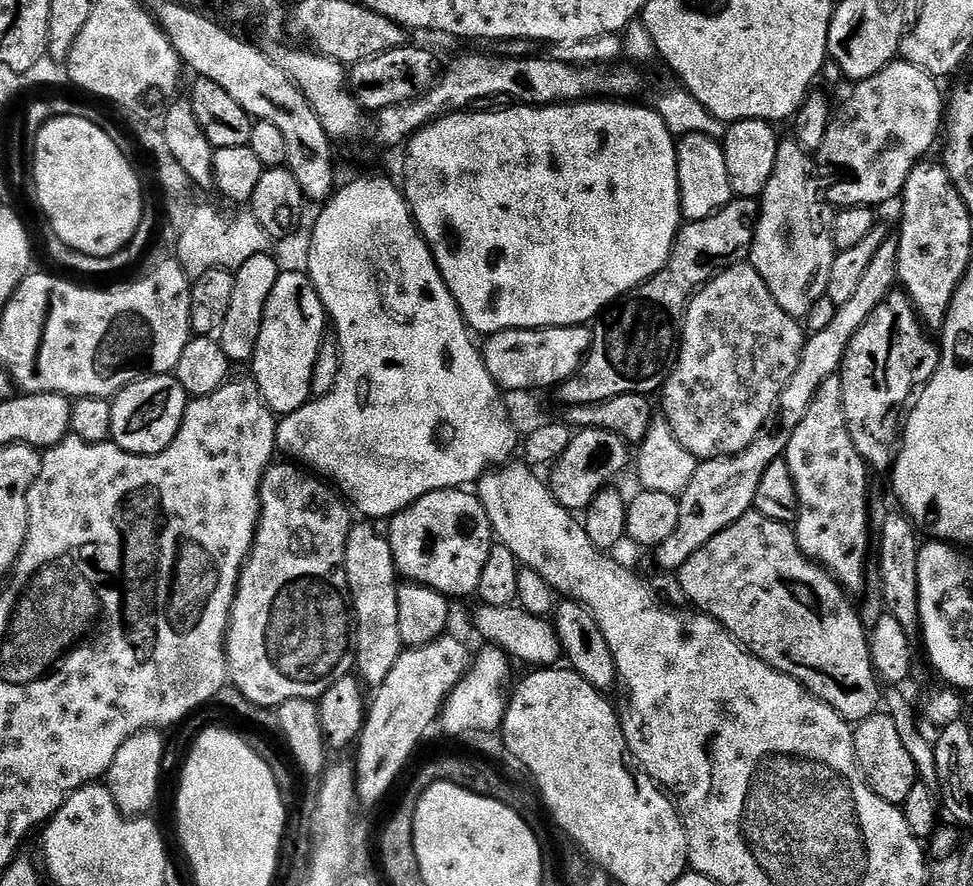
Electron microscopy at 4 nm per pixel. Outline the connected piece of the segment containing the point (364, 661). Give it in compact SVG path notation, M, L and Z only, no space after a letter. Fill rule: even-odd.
M368 522L353 523L346 538L344 573L348 579L350 607L354 613L354 668L363 683L365 680L366 683L372 684L371 686L378 686L384 681L386 674L390 674L394 662L398 662L402 645L398 634L398 573L396 563L387 539L381 533L379 536L371 527L375 528Z

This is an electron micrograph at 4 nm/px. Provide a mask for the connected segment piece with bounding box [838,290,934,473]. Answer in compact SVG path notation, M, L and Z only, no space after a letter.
M893 290L873 310L870 318L866 318L846 350L838 373L842 382L844 414L850 438L873 473L887 473L896 463L898 441L902 436L900 407L909 403L918 385L927 381L930 375L930 364L928 368L924 356L931 352L933 355L934 344L927 338L912 303L903 291Z

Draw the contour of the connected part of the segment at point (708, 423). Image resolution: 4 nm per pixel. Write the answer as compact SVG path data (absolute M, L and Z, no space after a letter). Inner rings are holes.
M741 262L728 265L724 271L718 273L713 280L708 281L689 300L688 307L682 317L682 327L678 332L678 355L667 373L662 389L662 395L664 395L664 412L662 412L662 416L663 419L667 420L674 438L678 438L678 442L682 442L682 446L686 446L686 450L690 450L690 454L694 454L697 461L700 462L717 460L723 456L733 456L744 450L756 436L765 431L768 421L772 419L782 390L792 381L794 370L798 368L805 339L806 332L801 321L795 316L786 314L786 310L782 310L782 306L778 306L778 302L774 302L766 282L762 282L758 270L754 270L751 263Z

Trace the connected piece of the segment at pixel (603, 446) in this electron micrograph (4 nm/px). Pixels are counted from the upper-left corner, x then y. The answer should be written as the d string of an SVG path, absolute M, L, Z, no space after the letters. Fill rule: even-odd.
M582 428L573 435L565 452L551 465L550 487L554 498L573 514L583 513L594 498L613 483L612 479L630 464L630 445L618 434L601 428Z

